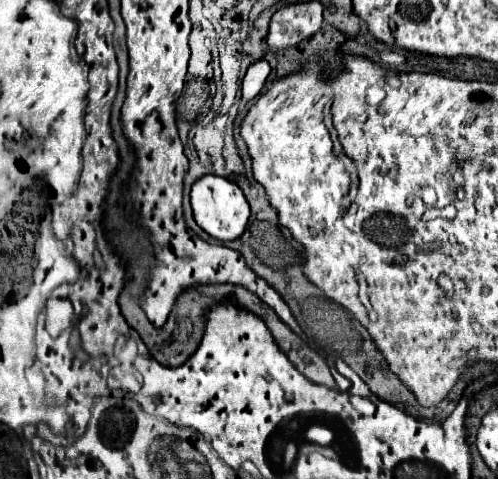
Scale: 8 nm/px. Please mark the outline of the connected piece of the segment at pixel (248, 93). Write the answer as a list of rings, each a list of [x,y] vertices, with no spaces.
[[[264,59],[256,61],[254,65],[250,65],[250,69],[248,69],[246,77],[244,77],[244,83],[242,83],[242,101],[244,103],[248,103],[256,95],[260,95],[268,75],[270,75],[270,65]]]

